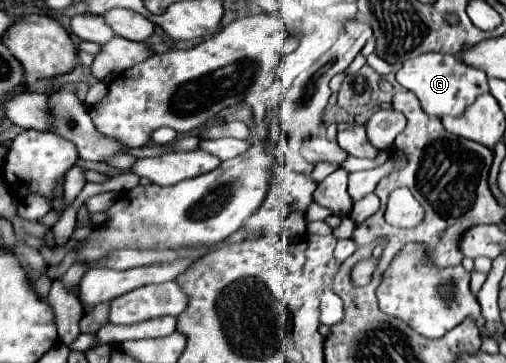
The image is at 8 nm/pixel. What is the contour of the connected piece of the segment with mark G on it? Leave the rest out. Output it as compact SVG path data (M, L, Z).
M435 52L421 54L413 60L403 62L403 66L397 72L397 82L405 90L411 90L421 100L421 108L429 116L437 116L437 118L461 116L467 104L473 104L477 96L489 92L485 72L461 64L461 60L455 60L455 56L445 56L445 54L435 54Z

